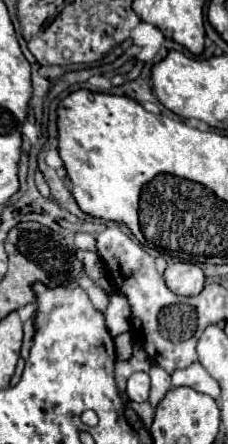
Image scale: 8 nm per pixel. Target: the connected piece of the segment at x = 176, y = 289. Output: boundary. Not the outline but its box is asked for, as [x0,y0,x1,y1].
[164,263,206,297]

